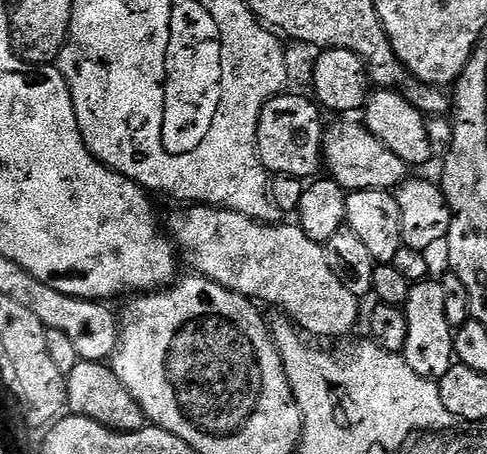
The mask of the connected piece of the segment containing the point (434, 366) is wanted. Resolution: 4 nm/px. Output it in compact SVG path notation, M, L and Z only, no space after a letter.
M426 280L412 283L403 309L407 316L407 344L403 357L411 372L430 380L440 380L443 376L447 376L447 372L455 364L453 352L455 326L447 316L447 296L443 296L440 281Z

